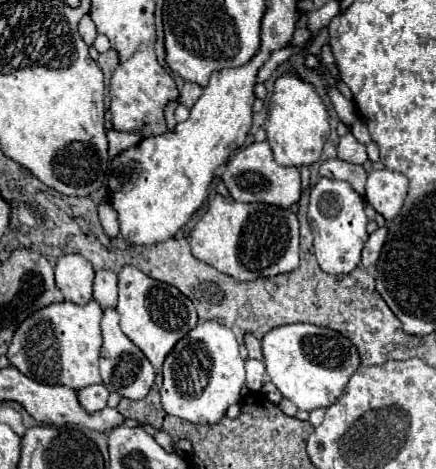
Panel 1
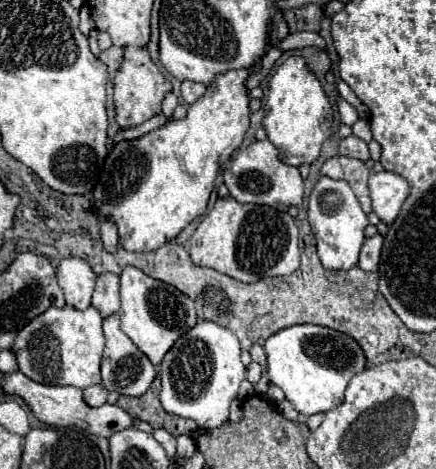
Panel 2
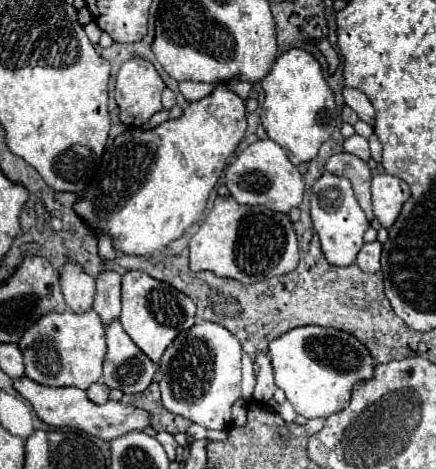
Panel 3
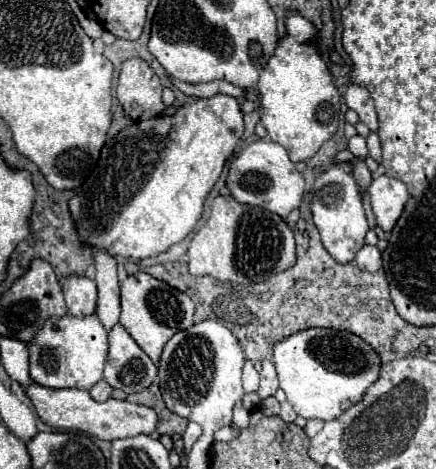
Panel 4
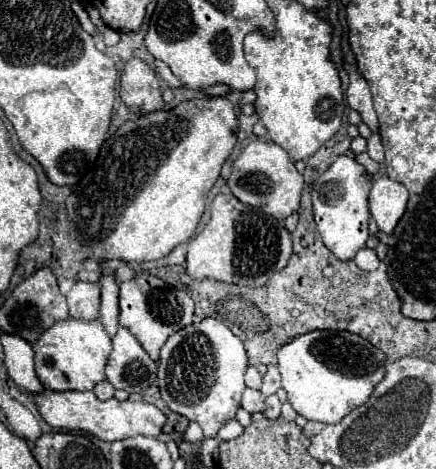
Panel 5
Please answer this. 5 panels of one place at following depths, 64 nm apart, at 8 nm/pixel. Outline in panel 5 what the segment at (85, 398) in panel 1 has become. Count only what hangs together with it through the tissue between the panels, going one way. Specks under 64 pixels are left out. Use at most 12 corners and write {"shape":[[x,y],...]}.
{"shape":[[108,380],[96,384],[92,392],[98,400],[110,400],[114,396]]}

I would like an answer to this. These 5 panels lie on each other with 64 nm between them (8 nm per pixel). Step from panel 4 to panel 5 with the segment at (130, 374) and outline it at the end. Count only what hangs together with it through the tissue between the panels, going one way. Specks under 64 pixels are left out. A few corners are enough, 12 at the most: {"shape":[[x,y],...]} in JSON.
{"shape":[[124,326],[106,380],[130,394],[156,380],[156,362]]}

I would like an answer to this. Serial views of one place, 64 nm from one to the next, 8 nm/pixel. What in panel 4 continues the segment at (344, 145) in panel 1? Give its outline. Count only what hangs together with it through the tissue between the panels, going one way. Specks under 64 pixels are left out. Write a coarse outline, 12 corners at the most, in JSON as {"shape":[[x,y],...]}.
{"shape":[[352,136],[348,150],[358,158],[368,158],[366,138]]}

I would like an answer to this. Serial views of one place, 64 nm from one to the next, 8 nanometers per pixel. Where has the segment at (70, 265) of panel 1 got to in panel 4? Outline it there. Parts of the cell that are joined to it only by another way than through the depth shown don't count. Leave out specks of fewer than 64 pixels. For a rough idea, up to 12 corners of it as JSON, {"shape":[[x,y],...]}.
{"shape":[[70,274],[62,282],[68,312],[88,316],[96,282]]}

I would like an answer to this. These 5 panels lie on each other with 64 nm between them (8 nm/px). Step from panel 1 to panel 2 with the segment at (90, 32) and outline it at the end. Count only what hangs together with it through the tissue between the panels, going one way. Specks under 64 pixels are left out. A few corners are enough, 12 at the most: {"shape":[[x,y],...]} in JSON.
{"shape":[[80,8],[80,32],[90,36],[94,30],[94,20],[90,18],[90,10]]}

